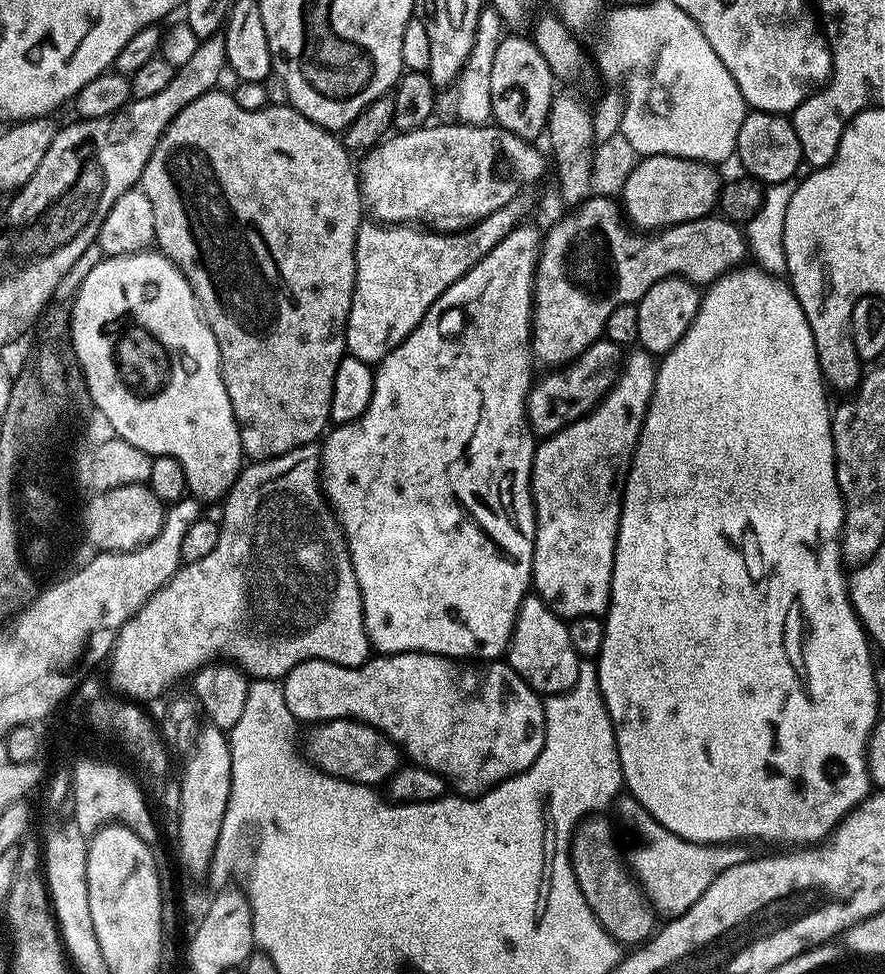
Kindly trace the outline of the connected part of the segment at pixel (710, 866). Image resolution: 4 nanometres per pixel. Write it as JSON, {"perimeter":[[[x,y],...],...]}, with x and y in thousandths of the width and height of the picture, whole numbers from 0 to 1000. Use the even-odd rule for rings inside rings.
{"perimeter":[[[705,819],[699,825],[702,840],[719,850],[719,872],[707,879],[713,898],[728,913],[742,937],[750,939],[751,936],[751,941],[768,940],[780,934],[816,893],[825,893],[825,889],[834,889],[847,882],[847,875],[841,869],[790,867],[766,860],[766,856],[757,856],[757,852],[753,852],[753,848],[740,842],[720,821]]]}

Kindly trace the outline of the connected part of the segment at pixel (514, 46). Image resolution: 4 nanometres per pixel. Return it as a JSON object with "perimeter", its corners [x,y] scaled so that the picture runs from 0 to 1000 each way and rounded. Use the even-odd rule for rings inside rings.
{"perimeter":[[[571,36],[558,55],[558,64],[554,68],[554,105],[556,106],[556,123],[564,130],[585,138],[591,144],[605,145],[606,139],[614,137],[619,130],[619,116],[624,113],[626,98],[626,79],[621,68],[617,68],[617,60],[612,60],[612,51],[595,36]]]}

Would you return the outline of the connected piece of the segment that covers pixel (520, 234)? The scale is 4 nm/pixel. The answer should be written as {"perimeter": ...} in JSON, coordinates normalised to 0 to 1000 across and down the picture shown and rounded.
{"perimeter":[[[600,228],[586,230],[572,244],[567,244],[567,248],[563,248],[563,253],[558,253],[558,257],[554,257],[554,261],[549,261],[549,265],[545,265],[531,278],[522,281],[522,285],[518,285],[518,290],[513,290],[513,294],[505,296],[490,310],[490,314],[486,314],[486,318],[481,318],[475,334],[449,357],[441,359],[441,363],[436,363],[434,370],[424,375],[420,387],[423,400],[418,409],[418,417],[414,417],[410,425],[403,431],[399,431],[397,435],[379,436],[365,449],[362,461],[362,495],[366,508],[371,510],[371,515],[375,518],[375,524],[380,527],[381,534],[384,535],[384,543],[389,545],[389,551],[393,557],[395,573],[400,581],[400,589],[405,593],[405,606],[409,610],[409,626],[411,627],[416,660],[426,670],[485,669],[496,674],[507,674],[510,678],[560,680],[573,670],[574,661],[579,658],[579,648],[583,642],[585,626],[590,622],[592,613],[598,611],[601,604],[601,574],[603,573],[603,552],[606,551],[606,522],[601,517],[601,475],[603,474],[608,452],[602,445],[601,436],[597,434],[594,420],[597,417],[597,402],[603,393],[603,385],[601,386],[601,378],[603,379],[603,367],[601,363],[601,299],[603,298],[603,285],[606,284],[606,270],[610,264],[611,245],[611,235],[606,235]]]}

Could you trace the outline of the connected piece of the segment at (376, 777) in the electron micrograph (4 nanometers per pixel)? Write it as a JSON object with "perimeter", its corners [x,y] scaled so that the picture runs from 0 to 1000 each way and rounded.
{"perimeter":[[[368,739],[358,742],[348,752],[346,772],[354,784],[364,792],[394,801],[401,805],[429,807],[447,796],[454,784],[454,773],[446,762],[426,747],[406,739]]]}

